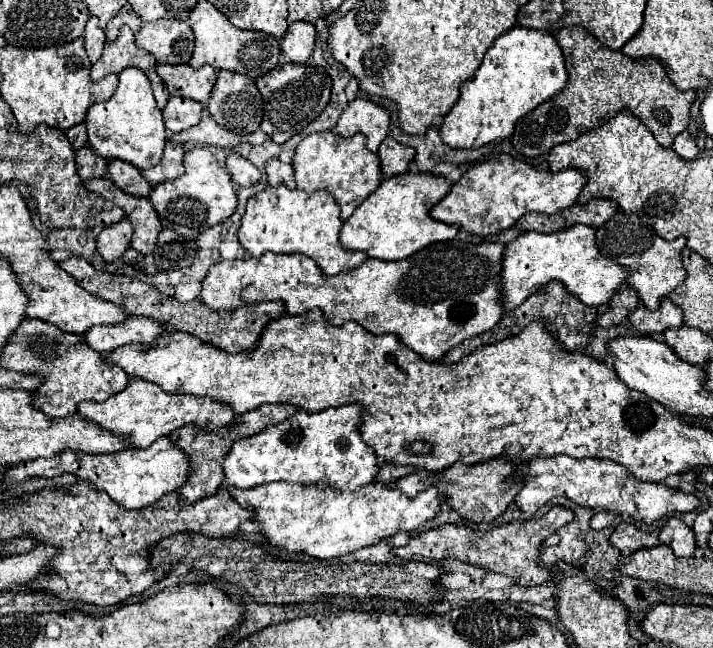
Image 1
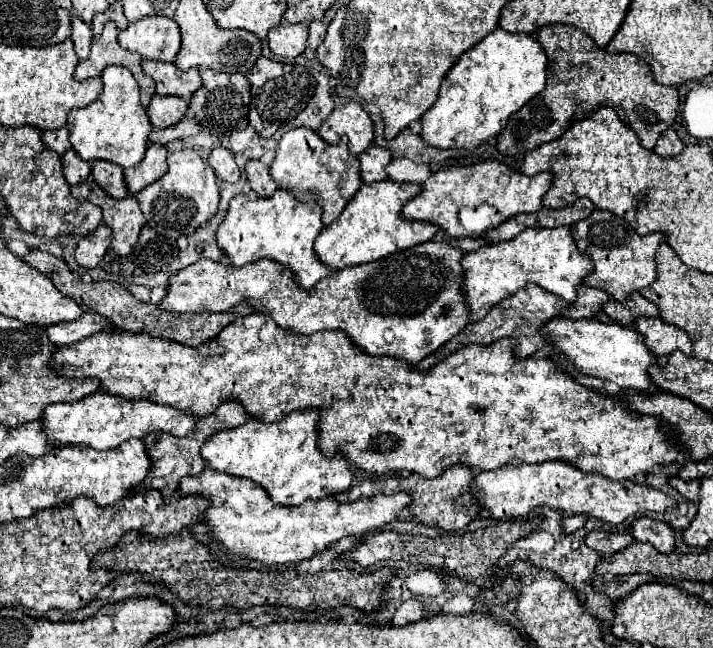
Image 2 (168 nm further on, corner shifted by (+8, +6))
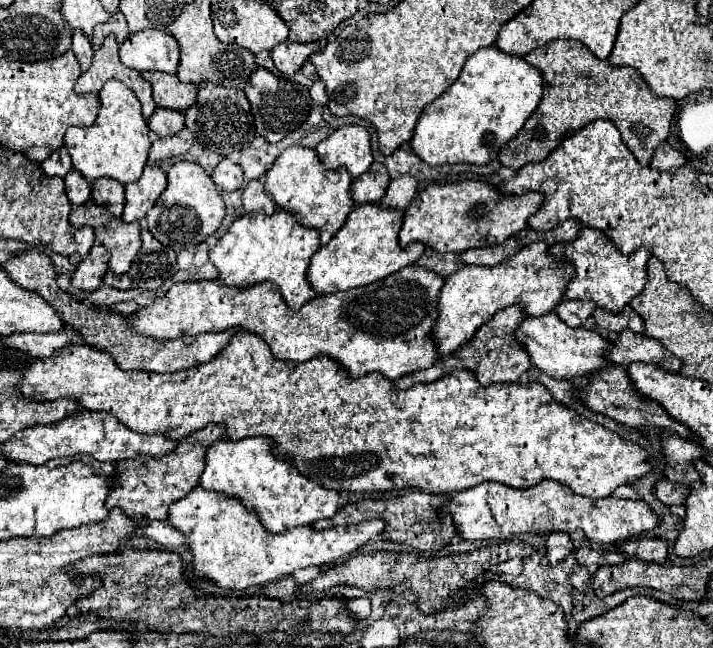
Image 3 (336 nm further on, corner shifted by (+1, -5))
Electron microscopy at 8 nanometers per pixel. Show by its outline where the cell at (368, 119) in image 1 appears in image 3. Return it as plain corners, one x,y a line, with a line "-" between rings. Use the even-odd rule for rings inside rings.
345,125
333,131
315,147
315,151
325,169
333,171
345,165
351,177
359,177
373,163
371,139
367,129
361,125

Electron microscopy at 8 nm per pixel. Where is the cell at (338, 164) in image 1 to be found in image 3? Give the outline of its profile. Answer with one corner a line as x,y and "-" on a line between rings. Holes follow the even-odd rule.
295,145
285,149
273,161
273,167
267,171
265,179
265,193
271,195
279,209
289,211
297,219
297,223
309,229
319,229
321,245
327,245
329,239
343,227
347,215
355,207
349,193
351,181
353,177
347,175
345,167
337,171
327,171
313,149

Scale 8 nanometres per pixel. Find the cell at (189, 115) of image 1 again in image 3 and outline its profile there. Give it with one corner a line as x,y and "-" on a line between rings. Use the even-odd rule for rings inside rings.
157,107
149,117
147,125
153,133
157,133
157,137
169,137
169,135
177,135
185,127
185,119
183,119
183,113
179,111

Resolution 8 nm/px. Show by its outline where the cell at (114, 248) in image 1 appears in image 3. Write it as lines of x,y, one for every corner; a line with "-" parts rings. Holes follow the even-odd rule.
95,243
89,251
89,255
77,265
71,283
73,287
81,291
95,291
103,285
103,275
107,271
109,263
109,251
101,247
101,243

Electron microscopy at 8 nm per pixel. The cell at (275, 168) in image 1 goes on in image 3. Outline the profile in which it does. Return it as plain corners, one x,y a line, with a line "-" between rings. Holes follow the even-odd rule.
261,181
247,183
247,187
243,189
243,195
241,195
241,201
243,201
243,209
247,213
251,213
251,211
257,211
257,213
263,213
263,215
273,215
275,213
275,205
265,195

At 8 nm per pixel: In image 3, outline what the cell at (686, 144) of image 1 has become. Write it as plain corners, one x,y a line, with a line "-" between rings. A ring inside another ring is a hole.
661,143
651,159
651,167
655,169
661,169
661,171
667,171
667,169
673,169
673,167
681,167
685,165
685,157
683,153
675,151
669,143

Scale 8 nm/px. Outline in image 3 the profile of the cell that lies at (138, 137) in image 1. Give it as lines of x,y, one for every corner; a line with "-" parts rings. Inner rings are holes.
111,79
103,85
99,93
99,115
91,127
69,127
63,145
67,147
73,167
87,179
95,181
99,177
109,177
119,183
133,183
141,177
147,163
147,153
151,147
149,127
141,115
141,103
133,91
129,91
121,81

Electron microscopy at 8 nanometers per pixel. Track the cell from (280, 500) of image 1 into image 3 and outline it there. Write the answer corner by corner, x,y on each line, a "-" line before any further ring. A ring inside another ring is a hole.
195,487
187,497
169,507
169,523
187,537
187,547
193,555
193,573
197,579
207,579
223,589
247,589
291,575
297,569
311,565
329,565
335,559
363,547
369,539
381,535
385,521
365,521
359,525
331,527
315,531
313,527
295,527
283,533
269,533
255,513
249,513
237,499

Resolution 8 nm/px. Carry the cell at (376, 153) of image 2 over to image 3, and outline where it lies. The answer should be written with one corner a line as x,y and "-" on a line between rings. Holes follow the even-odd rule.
373,163
367,173
353,179
351,183
351,199
357,205
379,203
389,185
389,175
381,163

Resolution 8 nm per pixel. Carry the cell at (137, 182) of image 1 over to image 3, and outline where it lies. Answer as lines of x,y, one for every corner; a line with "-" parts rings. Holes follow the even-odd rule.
97,179
93,181
93,191
91,191
91,199
105,207
111,215
115,217
121,217
123,213
123,203
125,203
125,197
123,197
123,185
117,183
115,179

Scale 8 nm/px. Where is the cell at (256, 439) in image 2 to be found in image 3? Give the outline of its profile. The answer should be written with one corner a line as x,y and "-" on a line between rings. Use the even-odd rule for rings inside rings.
251,437
239,441
221,439
213,443
205,455
201,487
239,499
249,511
259,517
259,521
269,533
283,533
299,525
311,525
317,519
333,517
339,505
337,491
317,487
317,483
299,475
297,469
289,467
289,463
273,455
269,439
265,437

